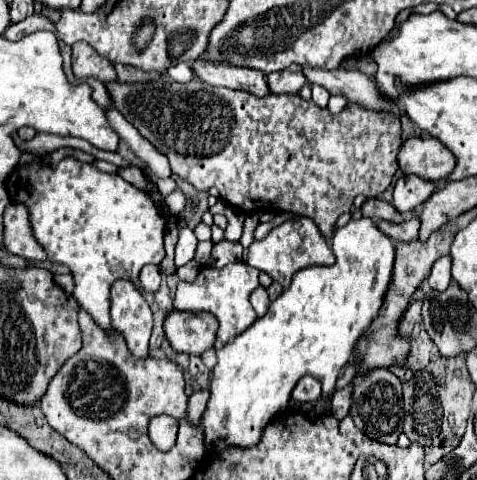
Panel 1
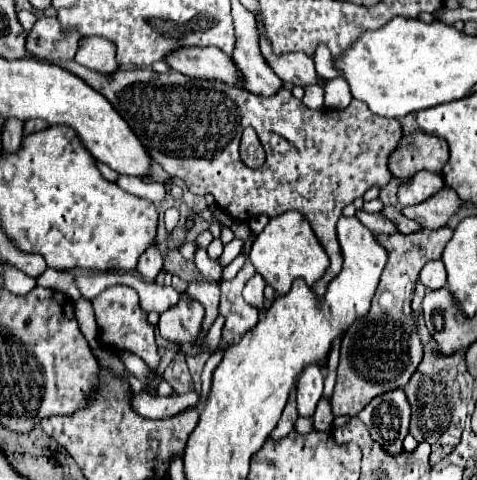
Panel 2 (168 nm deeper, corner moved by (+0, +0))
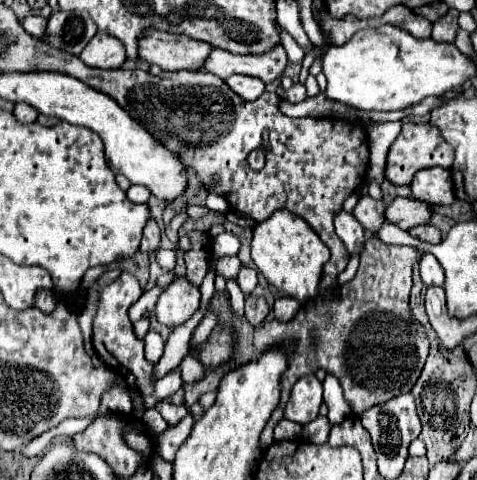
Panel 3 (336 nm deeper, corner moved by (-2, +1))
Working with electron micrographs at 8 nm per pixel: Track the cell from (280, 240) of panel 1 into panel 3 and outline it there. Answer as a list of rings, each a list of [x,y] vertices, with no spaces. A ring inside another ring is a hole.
[[[281,209],[271,219],[257,223],[251,241],[251,259],[259,273],[281,293],[297,299],[301,305],[317,297],[317,285],[323,265],[329,261],[327,245],[315,235],[315,231],[297,215]]]

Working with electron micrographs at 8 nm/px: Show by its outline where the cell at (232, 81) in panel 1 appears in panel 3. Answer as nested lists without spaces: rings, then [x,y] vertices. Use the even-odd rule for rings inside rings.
[[[147,29],[139,37],[139,57],[151,65],[159,65],[163,71],[199,71],[211,45],[205,41],[195,41],[187,35],[159,33],[157,29]]]

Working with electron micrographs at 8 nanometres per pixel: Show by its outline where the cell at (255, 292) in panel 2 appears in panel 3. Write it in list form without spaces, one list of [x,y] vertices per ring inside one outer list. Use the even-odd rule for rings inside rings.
[[[241,267],[239,275],[237,275],[237,281],[239,281],[239,287],[243,289],[243,293],[249,295],[257,287],[257,271],[251,269],[251,267]]]

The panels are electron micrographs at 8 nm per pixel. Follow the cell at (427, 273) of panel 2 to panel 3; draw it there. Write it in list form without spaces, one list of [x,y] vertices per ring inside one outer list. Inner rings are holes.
[[[425,253],[419,261],[419,273],[421,273],[421,279],[427,287],[431,285],[443,285],[445,281],[445,273],[443,273],[443,267],[439,265],[437,257],[431,255],[431,253]]]

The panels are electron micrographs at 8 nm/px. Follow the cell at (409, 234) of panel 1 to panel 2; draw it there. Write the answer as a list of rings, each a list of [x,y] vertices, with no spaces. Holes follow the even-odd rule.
[[[357,210],[355,214],[359,218],[359,222],[363,226],[367,226],[373,234],[395,234],[397,228],[393,226],[393,222],[389,222],[383,214],[369,214],[365,210]]]

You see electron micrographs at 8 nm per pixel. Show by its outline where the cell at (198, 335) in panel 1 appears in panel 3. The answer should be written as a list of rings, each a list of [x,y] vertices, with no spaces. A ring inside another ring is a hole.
[[[175,277],[173,283],[167,285],[167,289],[161,293],[155,317],[159,323],[175,329],[189,321],[201,305],[201,293],[195,285],[191,285],[185,277]]]

